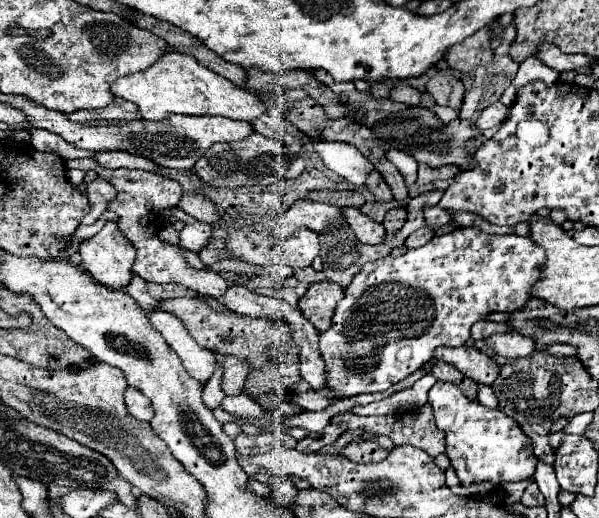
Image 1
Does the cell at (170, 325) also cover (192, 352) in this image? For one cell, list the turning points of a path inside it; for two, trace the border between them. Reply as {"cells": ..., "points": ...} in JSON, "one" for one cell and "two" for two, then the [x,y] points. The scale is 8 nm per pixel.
{"cells":"one","points":[[181,338]]}

